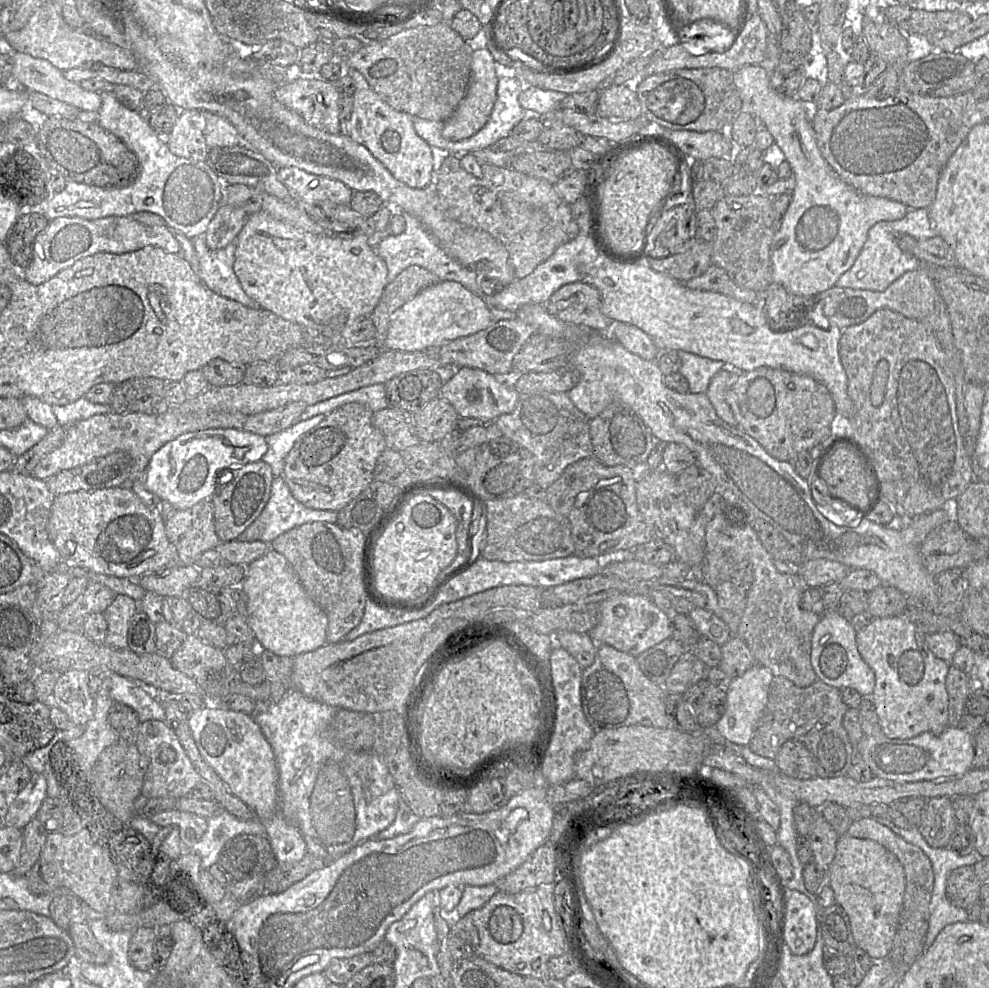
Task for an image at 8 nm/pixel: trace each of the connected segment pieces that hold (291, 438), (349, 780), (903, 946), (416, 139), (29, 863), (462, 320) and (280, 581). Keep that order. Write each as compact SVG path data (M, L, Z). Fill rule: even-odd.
M318 414L267 436L268 450L261 459L271 466L274 477L283 474L285 459L299 437L318 425L324 418L324 414Z
M291 690L289 692L287 692L279 701L277 702L269 702L268 704L264 705L264 708L261 709L260 711L258 711L254 716L255 721L258 723L258 725L260 726L264 736L266 737L266 739L269 741L269 743L272 746L272 749L274 751L275 754L275 759L276 759L276 763L277 763L277 767L278 767L278 771L279 771L279 781L278 781L278 812L280 815L282 815L287 821L289 821L290 824L296 826L305 842L307 845L307 851L308 853L314 855L315 857L322 859L324 861L326 861L326 866L329 865L330 863L332 863L333 861L335 861L336 859L338 859L339 857L341 857L342 855L344 855L345 853L347 853L348 851L350 851L352 848L364 843L365 841L369 840L370 838L374 837L376 834L378 834L379 832L383 831L384 829L386 829L394 820L397 814L397 810L399 807L399 802L400 802L400 792L399 789L396 785L396 783L394 782L394 779L391 775L391 773L389 772L386 764L384 763L382 757L374 754L374 753L369 753L369 752L364 752L364 751L353 751L351 749L348 749L347 747L341 745L339 742L335 741L333 739L333 718L335 717L338 709L344 709L344 708L336 708L312 699L307 698L306 696L304 696L300 691L298 690Z
M861 818L853 821L847 835L871 839L893 853L903 866L906 878L906 888L899 916L898 928L892 949L887 958L892 961L898 972L907 972L912 965L926 952L926 935L929 928L929 904L933 892L934 873L931 862L926 854L917 846L905 841L888 827L871 818Z
M345 68L344 73L353 79L356 87L353 94L348 136L358 144L365 146L400 182L416 189L427 187L434 180L435 151L416 133L413 126L413 116L393 109L371 89L364 76L356 69Z
M34 818L22 832L23 844L20 860L13 872L11 872L17 876L26 875L34 866L40 857L47 838L47 831L37 818Z
M441 281L422 289L390 317L383 349L423 352L441 344L478 333L494 322L485 301L455 281Z
M271 549L267 554L250 563L246 569L245 579L240 587L247 596L246 616L254 632L258 649L295 658L327 643L327 615L308 596L285 556Z

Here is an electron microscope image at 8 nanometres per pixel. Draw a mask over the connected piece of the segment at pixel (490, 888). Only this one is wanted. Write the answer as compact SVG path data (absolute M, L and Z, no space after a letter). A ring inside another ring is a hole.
M495 883L483 886L465 886L458 905L449 912L442 908L442 916L448 921L451 927L467 913L485 905L498 891Z

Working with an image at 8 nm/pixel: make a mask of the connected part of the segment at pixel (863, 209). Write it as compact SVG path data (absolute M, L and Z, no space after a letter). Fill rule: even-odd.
M747 65L733 71L733 80L740 94L743 112L753 115L764 125L788 161L796 185L790 205L784 215L780 229L775 232L771 244L772 280L797 296L814 297L832 287L857 259L868 237L868 232L881 221L900 220L909 208L896 200L862 194L846 183L822 156L810 121L810 105L798 98L783 98L770 85L770 77L760 65Z

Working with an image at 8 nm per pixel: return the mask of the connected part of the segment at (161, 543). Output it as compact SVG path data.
M124 485L56 495L47 531L63 561L69 565L79 565L99 574L137 580L147 573L182 565L175 546L167 537L165 523L165 518L156 506L147 505L130 485Z

